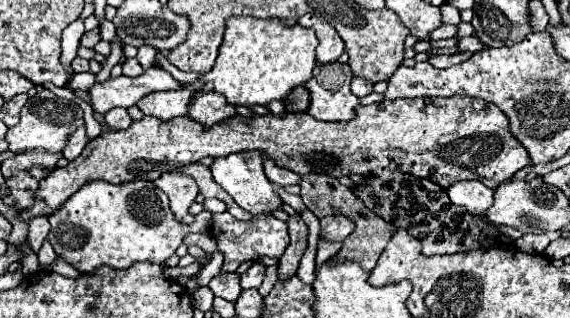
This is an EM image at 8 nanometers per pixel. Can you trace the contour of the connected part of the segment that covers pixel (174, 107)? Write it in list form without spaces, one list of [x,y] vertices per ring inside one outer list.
[[[200,81],[188,83],[176,91],[150,93],[148,97],[142,97],[142,101],[138,101],[138,107],[142,109],[144,115],[152,115],[162,121],[170,121],[172,117],[180,117],[188,113],[188,101],[192,97],[192,91],[196,91],[198,87],[202,87]]]

